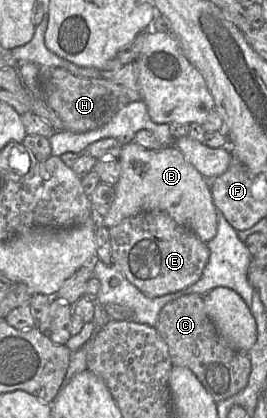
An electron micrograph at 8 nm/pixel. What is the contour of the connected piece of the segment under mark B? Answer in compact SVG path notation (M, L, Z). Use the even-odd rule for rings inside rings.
M131 142L123 145L118 160L121 173L115 185L115 200L108 213L99 218L99 223L110 228L140 212L159 211L193 231L205 243L215 237L218 221L211 189L206 178L186 161L177 147L149 150Z

